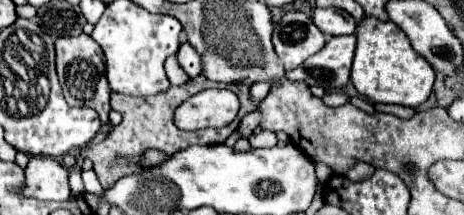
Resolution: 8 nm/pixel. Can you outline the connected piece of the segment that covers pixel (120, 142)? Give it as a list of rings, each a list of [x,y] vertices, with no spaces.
[[[199,74],[197,78],[191,78],[191,80],[189,80],[187,84],[183,84],[183,86],[169,86],[169,90],[167,90],[167,92],[161,92],[161,94],[155,94],[155,96],[147,96],[147,98],[129,98],[129,96],[121,96],[121,94],[111,94],[111,108],[123,114],[123,122],[121,122],[119,126],[113,126],[113,128],[111,128],[111,132],[107,134],[107,138],[105,138],[103,142],[99,142],[99,144],[95,144],[95,146],[89,146],[89,148],[79,150],[79,156],[81,156],[81,158],[89,158],[89,160],[93,162],[93,170],[95,170],[95,174],[97,174],[97,178],[99,178],[101,186],[103,186],[103,188],[109,188],[109,186],[113,186],[113,182],[117,182],[119,178],[127,176],[127,174],[125,174],[125,160],[129,160],[129,158],[133,160],[133,164],[137,164],[137,170],[135,170],[133,174],[137,174],[137,172],[141,172],[141,170],[149,170],[149,166],[139,164],[139,158],[141,158],[141,156],[143,156],[143,152],[145,152],[145,150],[149,150],[149,148],[155,148],[155,150],[165,150],[165,152],[177,152],[177,150],[185,150],[185,148],[189,148],[189,146],[193,146],[193,144],[209,146],[209,144],[221,144],[221,142],[225,142],[225,140],[227,140],[227,136],[229,136],[229,134],[231,134],[237,126],[239,126],[241,118],[243,118],[245,114],[249,114],[249,112],[257,110],[257,106],[259,106],[259,102],[251,100],[249,86],[235,84],[235,86],[231,88],[231,90],[239,96],[239,100],[241,100],[241,110],[239,110],[237,117],[233,120],[233,122],[231,122],[231,124],[220,129],[206,128],[197,130],[197,132],[185,132],[185,130],[179,130],[179,128],[173,124],[173,112],[175,112],[175,108],[177,108],[181,102],[185,102],[189,96],[193,96],[193,94],[197,94],[197,92],[201,92],[201,90],[213,88],[213,86],[217,86],[217,84],[215,84],[215,82],[211,82],[209,78],[205,78],[203,74]]]

